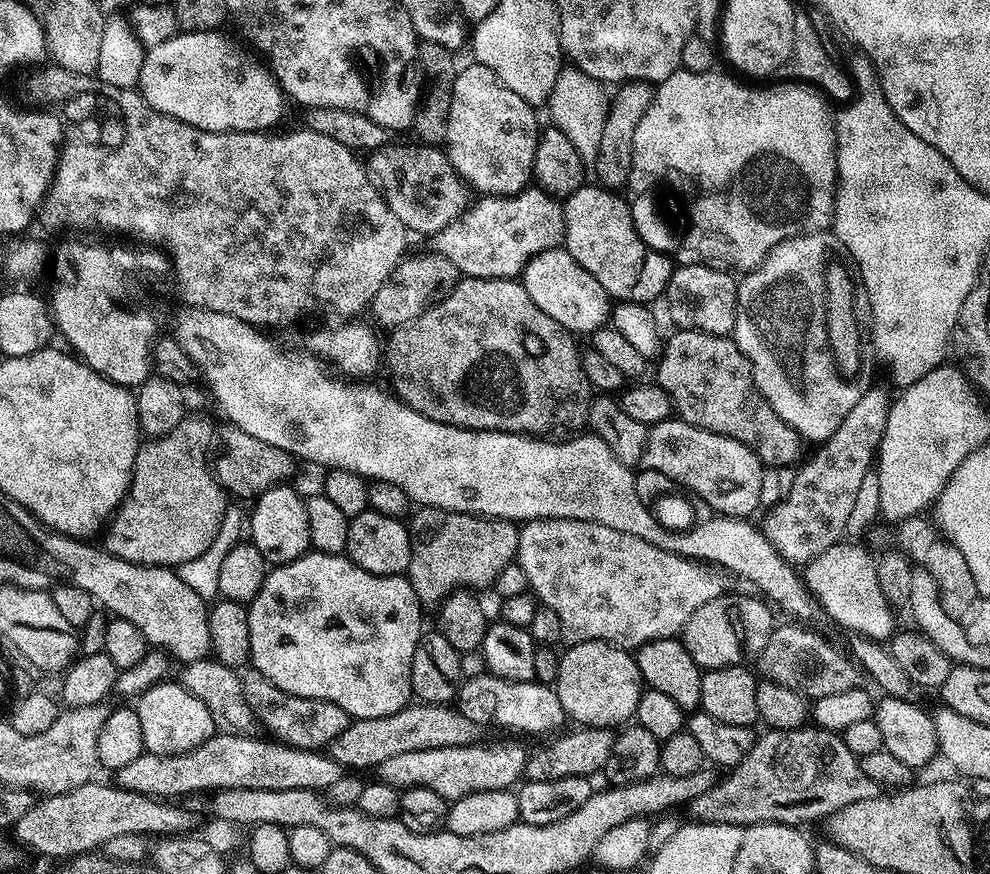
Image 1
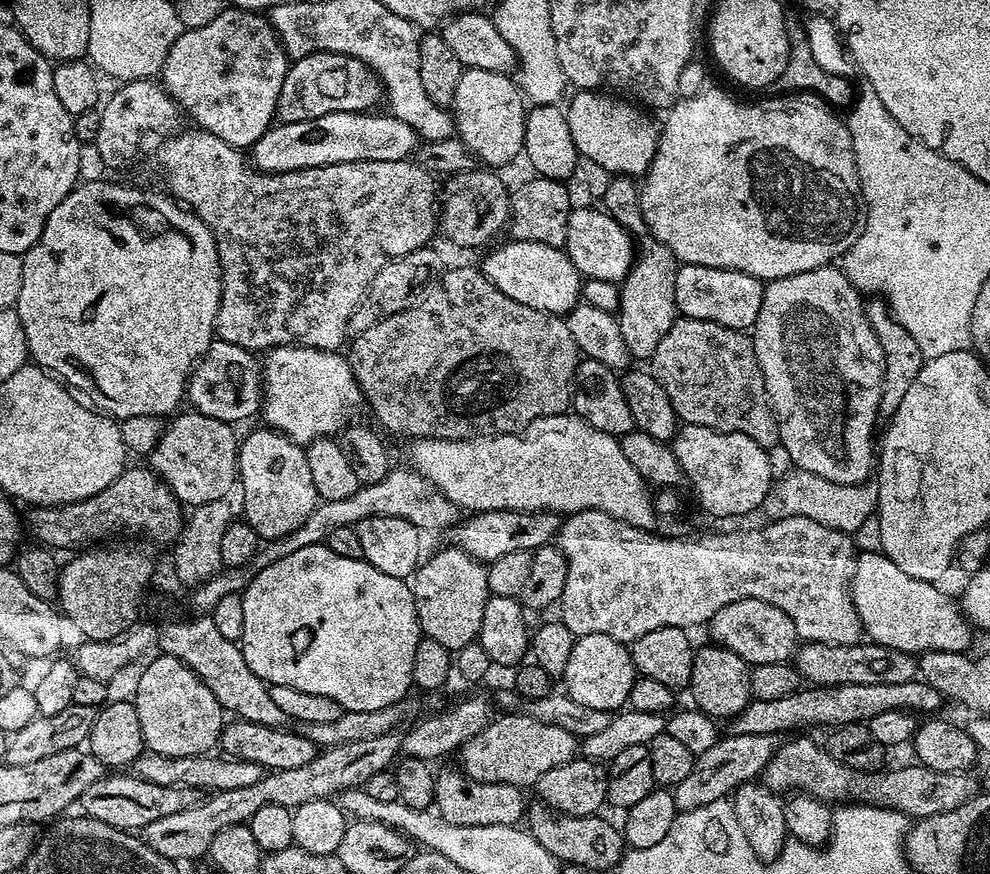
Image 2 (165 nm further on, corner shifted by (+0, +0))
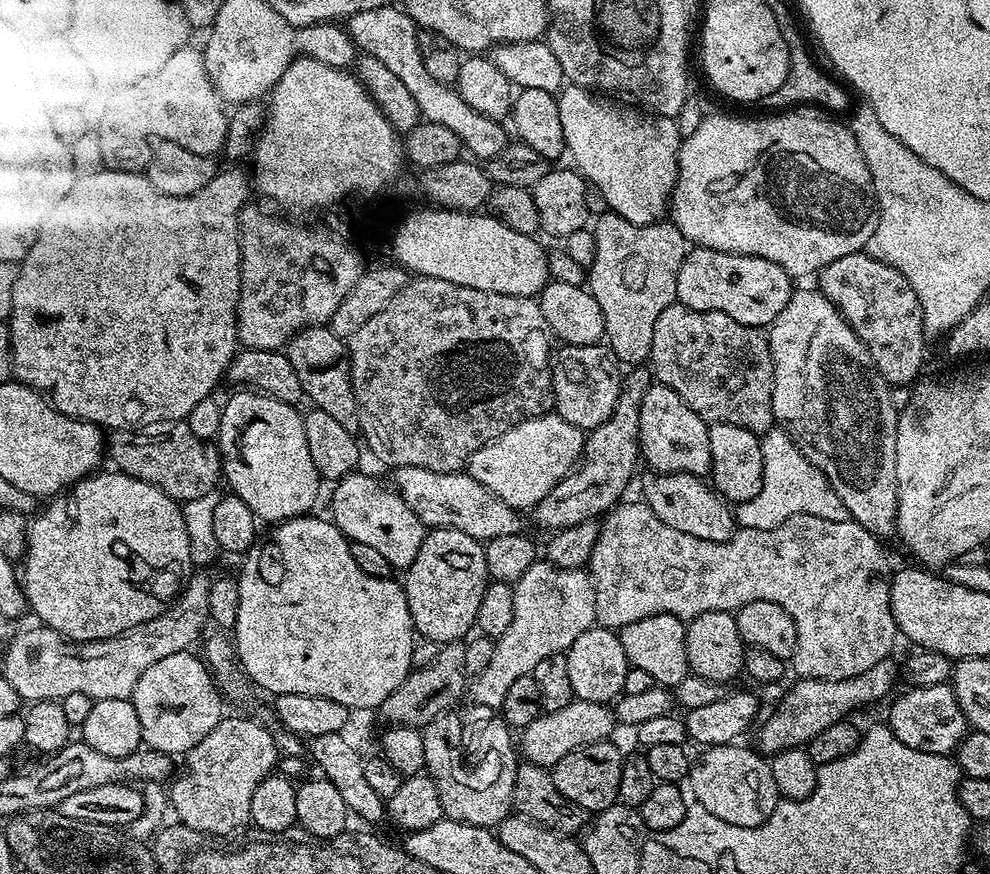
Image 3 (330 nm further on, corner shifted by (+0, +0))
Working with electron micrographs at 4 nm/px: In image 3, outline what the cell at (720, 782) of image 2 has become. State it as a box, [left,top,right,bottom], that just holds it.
[758,655,902,756]

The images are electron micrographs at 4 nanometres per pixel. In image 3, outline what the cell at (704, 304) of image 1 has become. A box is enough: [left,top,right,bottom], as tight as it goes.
[676,247,794,328]

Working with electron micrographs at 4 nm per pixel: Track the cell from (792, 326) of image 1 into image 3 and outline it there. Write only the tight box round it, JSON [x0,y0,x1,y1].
[766,291,898,538]

